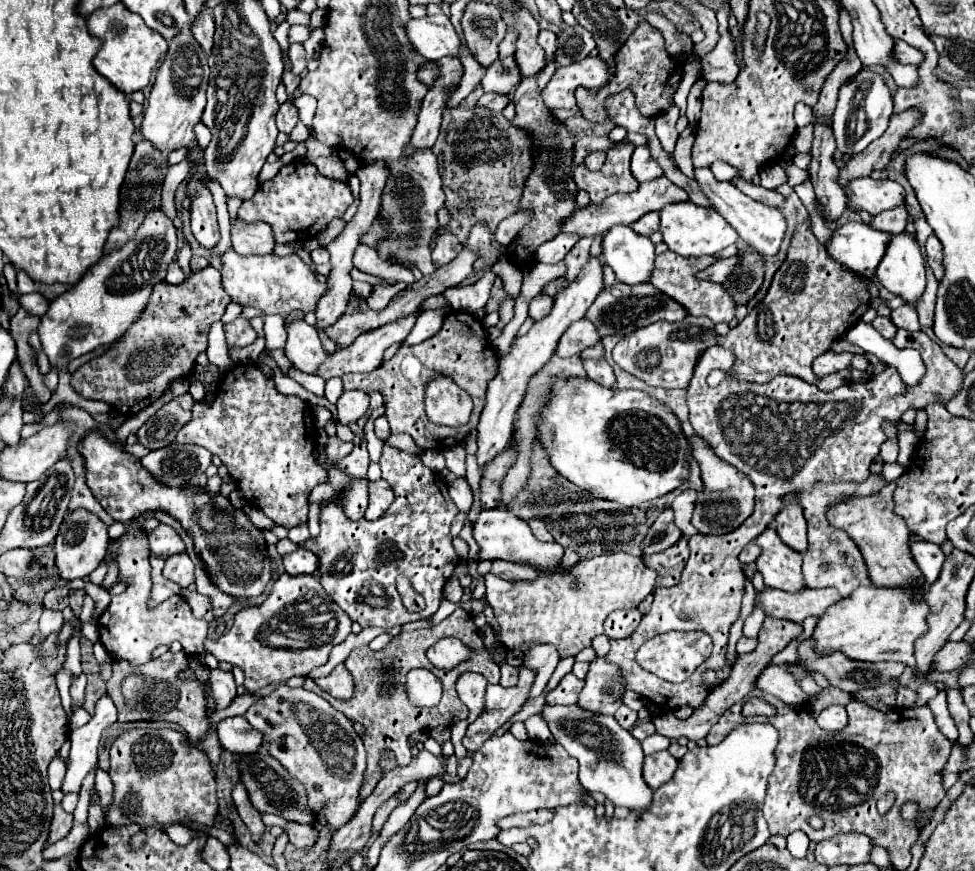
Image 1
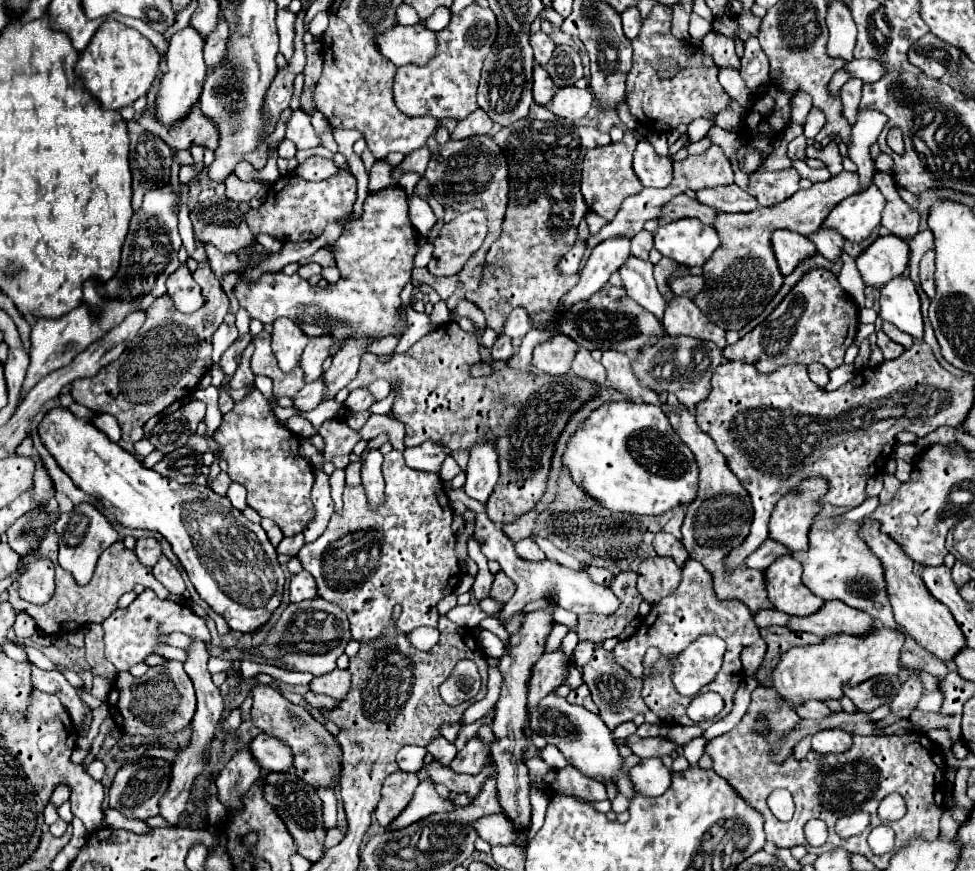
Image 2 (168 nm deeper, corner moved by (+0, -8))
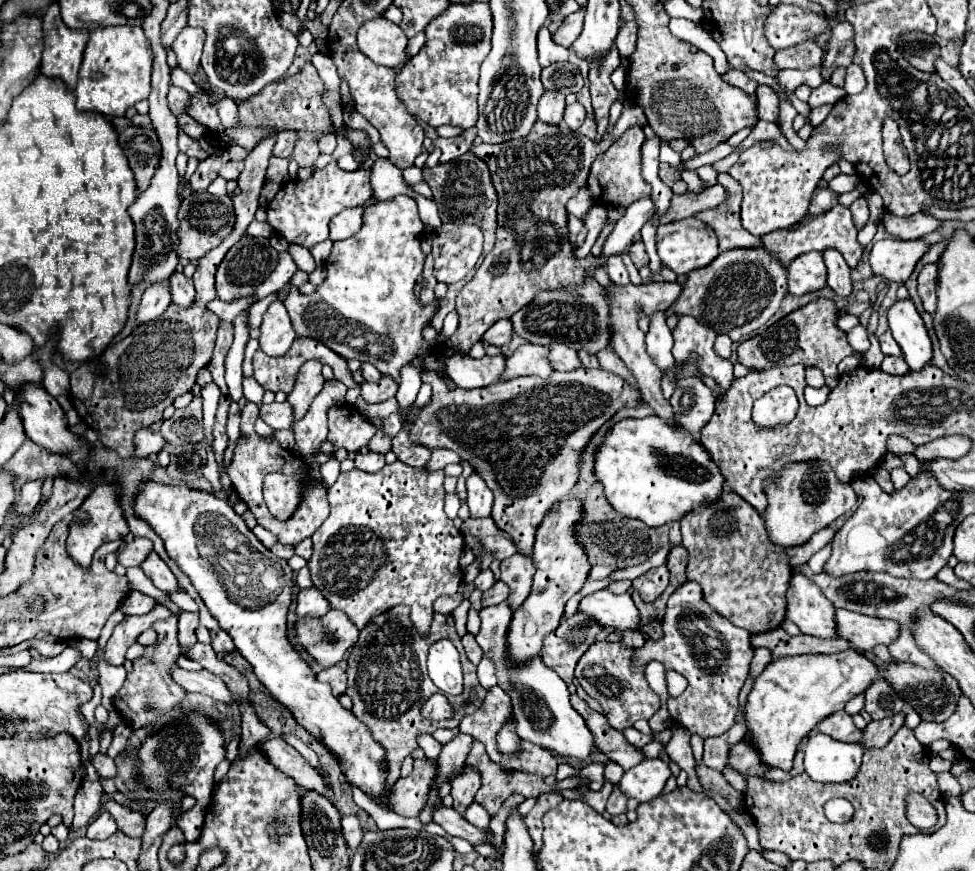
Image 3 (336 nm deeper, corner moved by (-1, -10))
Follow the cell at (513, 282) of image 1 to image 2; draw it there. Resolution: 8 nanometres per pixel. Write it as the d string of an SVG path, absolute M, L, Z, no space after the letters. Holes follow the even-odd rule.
M516 308L510 312L506 326L504 326L504 334L510 338L522 338L528 330L532 328L532 318L524 308Z

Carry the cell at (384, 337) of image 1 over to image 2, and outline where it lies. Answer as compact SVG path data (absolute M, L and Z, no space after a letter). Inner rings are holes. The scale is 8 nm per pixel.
M322 376L316 378L316 382L308 382L296 396L294 396L294 404L300 410L314 410L324 398L324 380Z

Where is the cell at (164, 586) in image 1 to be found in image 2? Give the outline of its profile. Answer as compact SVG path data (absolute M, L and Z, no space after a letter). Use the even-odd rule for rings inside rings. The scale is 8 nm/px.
M52 528L48 530L48 536L40 542L38 556L48 556L48 558L56 564L56 582L58 582L56 594L54 594L44 606L32 606L30 602L24 602L24 600L16 594L16 586L12 584L12 586L8 588L8 592L10 592L10 598L8 598L8 600L12 602L14 612L28 612L28 614L36 620L38 628L42 628L46 634L58 634L58 630L62 628L62 622L66 622L66 620L74 620L78 626L88 624L88 622L102 624L102 622L116 610L118 598L120 598L124 592L130 592L130 590L134 588L134 584L138 584L138 582L144 582L144 586L146 586L146 588L152 588L152 590L158 594L158 598L162 600L168 598L168 594L170 594L170 592L164 590L164 586L160 586L160 582L154 578L152 568L140 566L140 560L136 558L134 550L126 548L122 542L114 542L110 548L104 550L104 554L100 556L98 566L96 566L96 572L94 572L92 580L88 582L88 586L78 586L78 584L74 582L74 578L72 578L66 570L62 570L62 568L58 566L58 560L56 560L56 556L58 556L58 540L56 540L56 534L54 534Z

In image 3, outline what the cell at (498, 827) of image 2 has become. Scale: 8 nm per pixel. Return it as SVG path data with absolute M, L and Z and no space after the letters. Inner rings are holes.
M437 804L435 806L435 812L433 812L433 822L437 822L439 826L443 826L449 834L453 836L459 836L471 844L479 844L483 842L485 838L491 840L491 832L481 832L479 828L475 828L473 824L469 824L465 818L461 818L453 808L447 808L443 804Z

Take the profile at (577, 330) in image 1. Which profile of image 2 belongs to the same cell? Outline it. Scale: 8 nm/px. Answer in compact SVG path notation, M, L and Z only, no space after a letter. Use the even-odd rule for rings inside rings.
M564 334L556 336L552 342L544 342L536 346L534 350L534 366L546 374L562 376L570 370L570 364L576 356L578 348L572 338L566 338Z

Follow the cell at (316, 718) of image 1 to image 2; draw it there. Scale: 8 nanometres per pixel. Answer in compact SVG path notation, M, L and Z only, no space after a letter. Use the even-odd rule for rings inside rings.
M256 686L252 690L254 704L252 704L252 724L266 734L272 734L280 742L284 742L292 750L292 768L294 772L308 782L310 786L318 788L336 788L340 784L342 774L342 746L338 738L322 724L318 722L304 706L298 706L290 700L286 700L278 690L272 686Z

